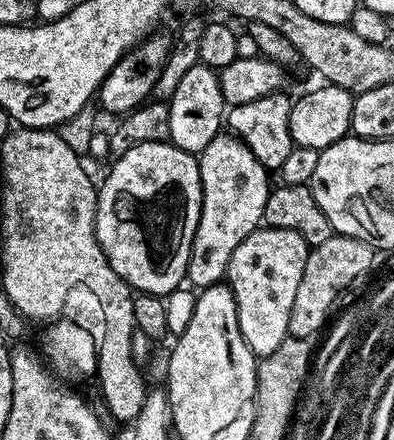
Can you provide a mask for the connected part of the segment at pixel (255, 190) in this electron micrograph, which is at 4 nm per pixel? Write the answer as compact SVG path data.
M221 135L213 139L198 154L200 182L202 183L202 211L198 219L198 231L194 231L194 243L190 247L188 264L189 286L197 290L221 284L227 278L230 255L246 235L261 228L264 208L270 188L269 170L254 159L254 151L246 147L235 135Z

